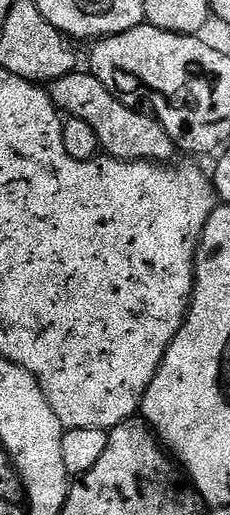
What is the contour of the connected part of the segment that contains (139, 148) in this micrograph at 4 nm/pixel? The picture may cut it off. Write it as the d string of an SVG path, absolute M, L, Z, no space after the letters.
M77 71L51 82L50 92L52 101L61 114L82 119L82 123L90 123L90 127L94 127L94 135L98 135L101 150L107 156L117 157L119 161L157 163L171 162L171 157L177 156L178 150L170 135L166 135L151 112L122 103L90 71Z

